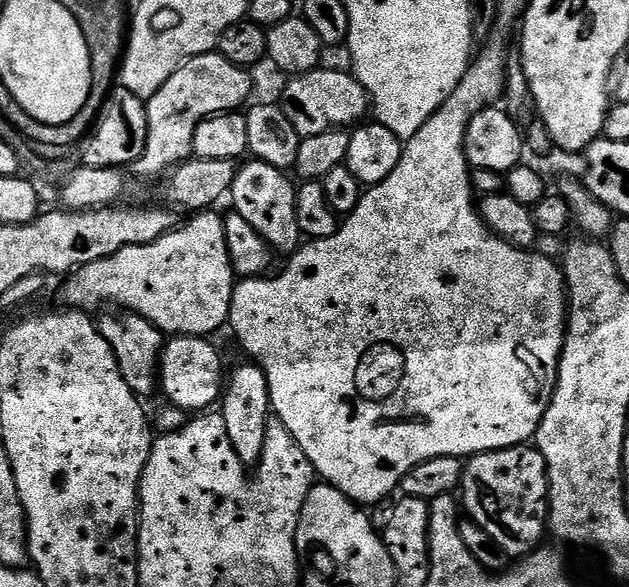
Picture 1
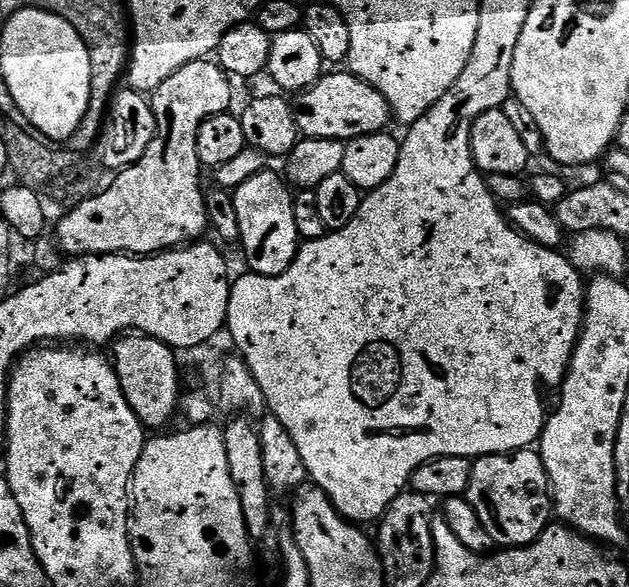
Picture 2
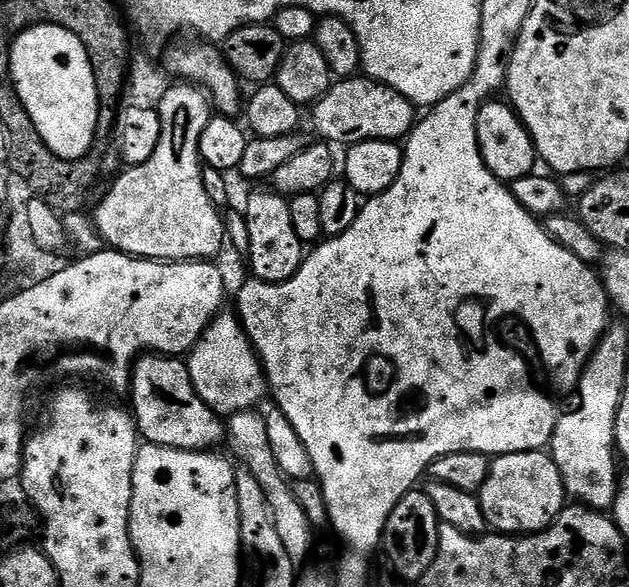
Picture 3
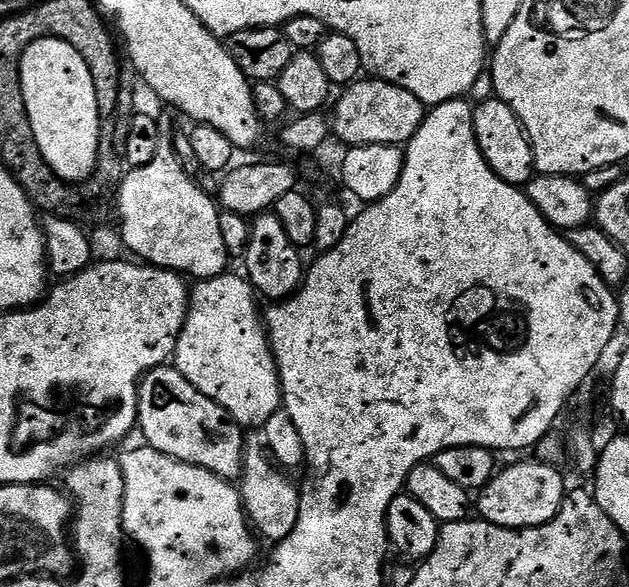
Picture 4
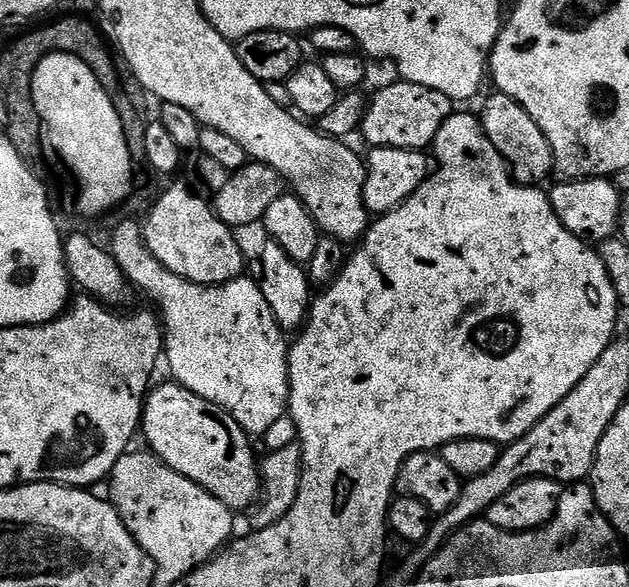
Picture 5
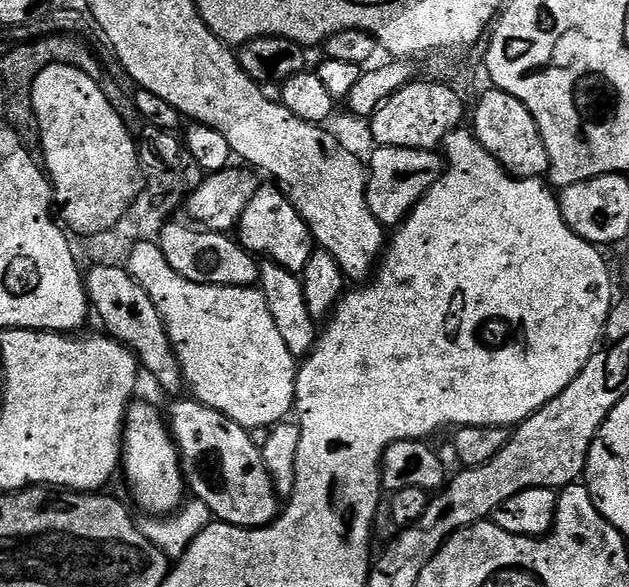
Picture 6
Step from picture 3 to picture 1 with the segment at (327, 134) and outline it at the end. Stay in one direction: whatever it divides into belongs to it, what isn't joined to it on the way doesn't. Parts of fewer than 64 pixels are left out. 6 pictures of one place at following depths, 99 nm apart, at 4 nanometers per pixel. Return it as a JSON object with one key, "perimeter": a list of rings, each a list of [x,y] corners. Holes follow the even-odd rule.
{"perimeter":[[[319,67],[305,76],[289,79],[282,107],[296,131],[305,137],[333,130],[348,130],[359,125],[367,117],[364,116],[367,112],[369,115],[370,97],[351,71],[339,73]]]}

